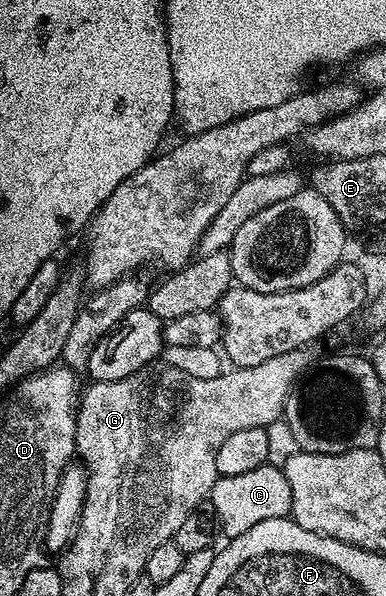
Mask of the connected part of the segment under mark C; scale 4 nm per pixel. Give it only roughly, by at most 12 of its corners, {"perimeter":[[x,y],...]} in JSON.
{"perimeter":[[282,466],[221,475],[209,496],[228,540],[288,518]]}

